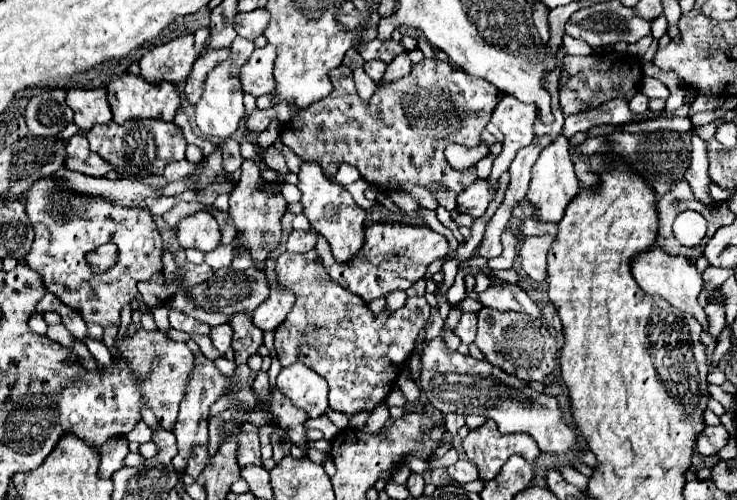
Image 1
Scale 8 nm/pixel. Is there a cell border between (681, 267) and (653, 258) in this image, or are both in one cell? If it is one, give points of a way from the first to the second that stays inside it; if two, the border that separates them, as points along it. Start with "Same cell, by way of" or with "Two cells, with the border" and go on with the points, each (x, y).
Same cell, by way of (667, 261)

